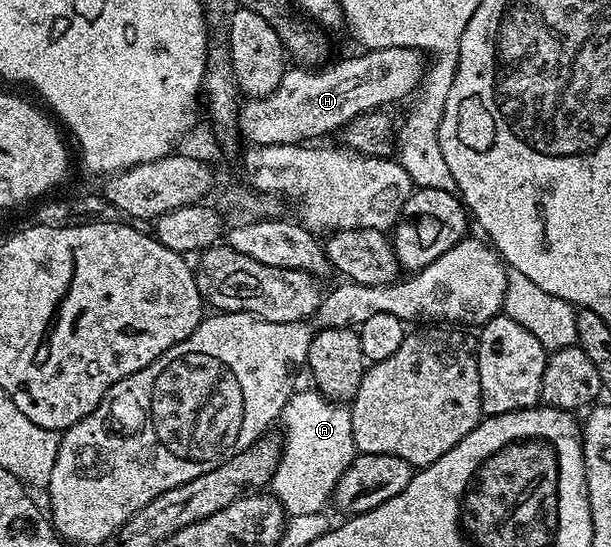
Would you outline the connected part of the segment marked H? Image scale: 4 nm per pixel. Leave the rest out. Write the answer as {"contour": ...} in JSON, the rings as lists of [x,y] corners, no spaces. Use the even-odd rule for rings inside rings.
{"contour":[[[381,48],[380,50],[364,49],[356,58],[343,58],[340,62],[332,61],[322,68],[284,69],[281,84],[264,98],[253,98],[244,101],[239,108],[239,133],[248,138],[251,146],[272,146],[273,144],[300,144],[319,140],[322,134],[340,131],[355,117],[372,110],[390,107],[390,102],[410,99],[427,71],[428,59],[422,50],[413,48]]]}

